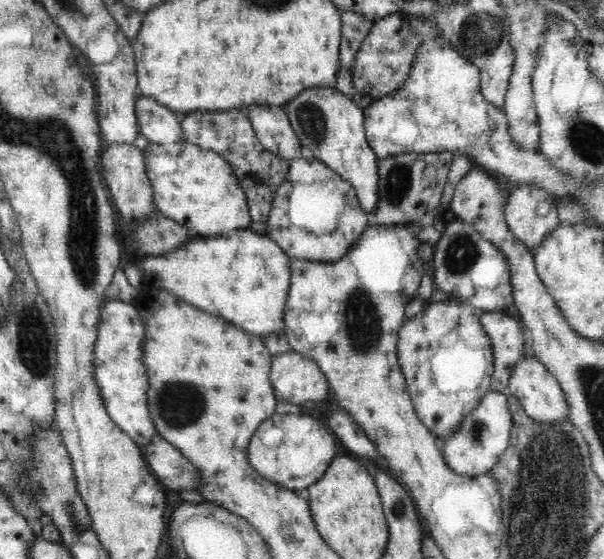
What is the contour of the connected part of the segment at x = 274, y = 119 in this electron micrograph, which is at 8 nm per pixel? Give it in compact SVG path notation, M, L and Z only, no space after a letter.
M250 105L245 113L266 149L276 152L287 161L301 152L301 141L283 107Z

